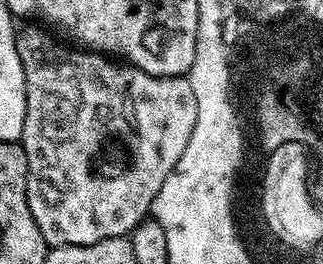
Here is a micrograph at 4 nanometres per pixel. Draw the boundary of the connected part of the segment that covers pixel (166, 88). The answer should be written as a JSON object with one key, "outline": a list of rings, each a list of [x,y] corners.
{"outline":[[[19,29],[16,34],[16,52],[20,56],[20,64],[24,68],[24,76],[26,77],[26,119],[20,145],[28,156],[28,176],[26,177],[28,208],[32,212],[40,232],[46,238],[47,247],[50,248],[55,246],[87,246],[88,244],[96,244],[105,238],[121,238],[129,235],[134,227],[140,225],[151,213],[154,197],[160,192],[164,180],[168,180],[168,176],[176,168],[180,156],[184,156],[184,148],[188,148],[189,136],[196,123],[196,95],[192,93],[192,86],[186,76],[157,78],[132,65],[119,64],[105,54],[91,52],[85,48],[75,48],[65,41],[62,41],[63,43],[57,42],[49,34],[49,32],[51,33],[49,29],[38,29],[42,30]]]}

